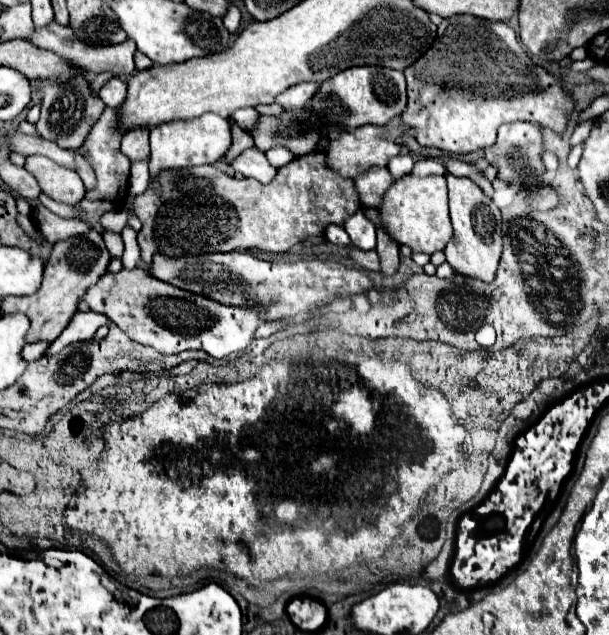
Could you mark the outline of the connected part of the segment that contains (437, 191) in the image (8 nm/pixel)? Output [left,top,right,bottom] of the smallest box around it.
[378,174,452,254]

